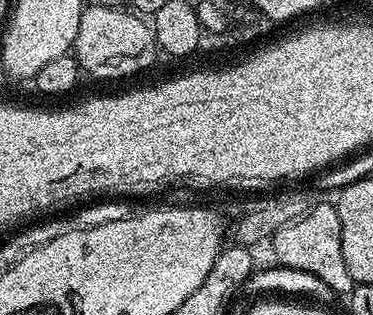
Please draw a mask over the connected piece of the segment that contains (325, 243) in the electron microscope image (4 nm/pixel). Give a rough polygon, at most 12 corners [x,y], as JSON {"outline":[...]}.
{"outline":[[334,202],[277,230],[278,266],[313,274],[336,296],[357,286],[341,254]]}

